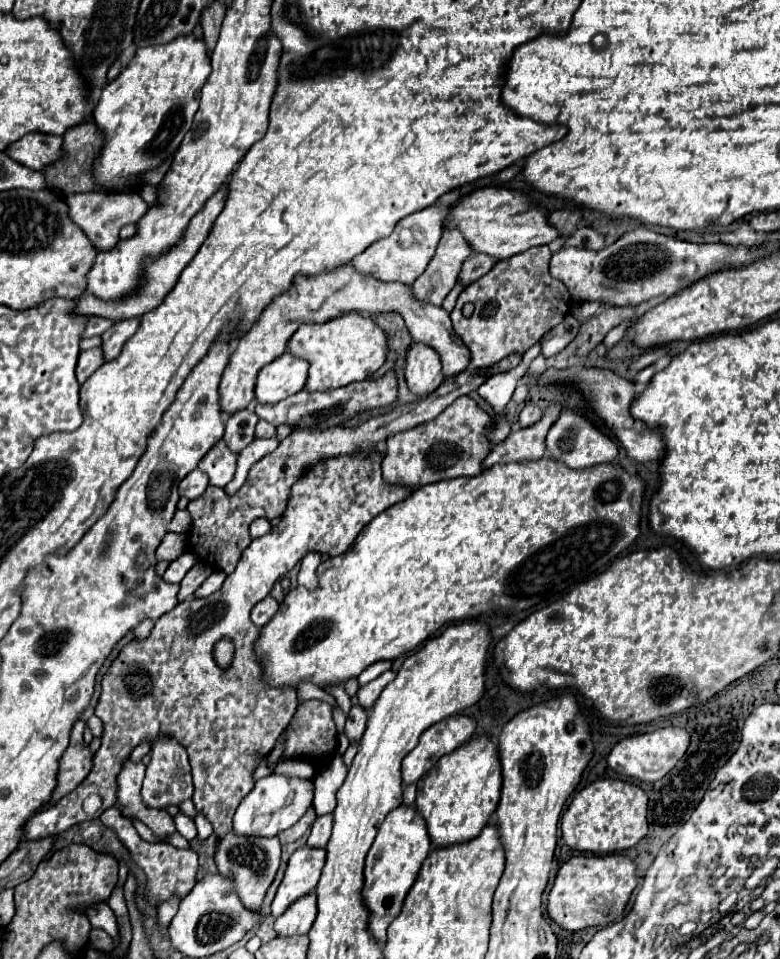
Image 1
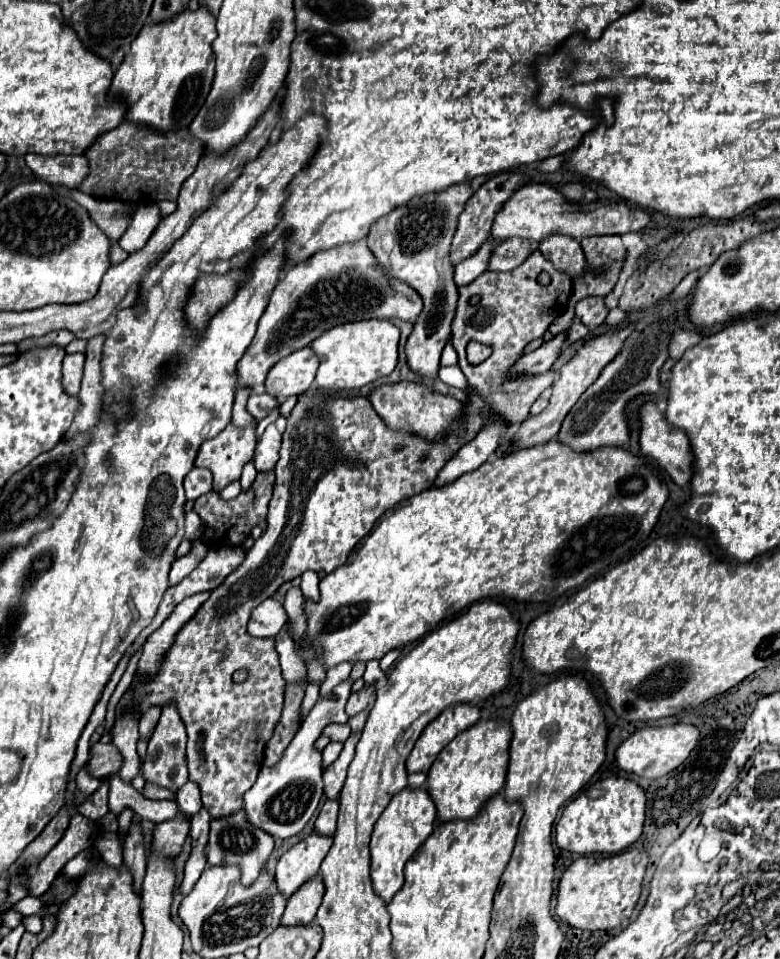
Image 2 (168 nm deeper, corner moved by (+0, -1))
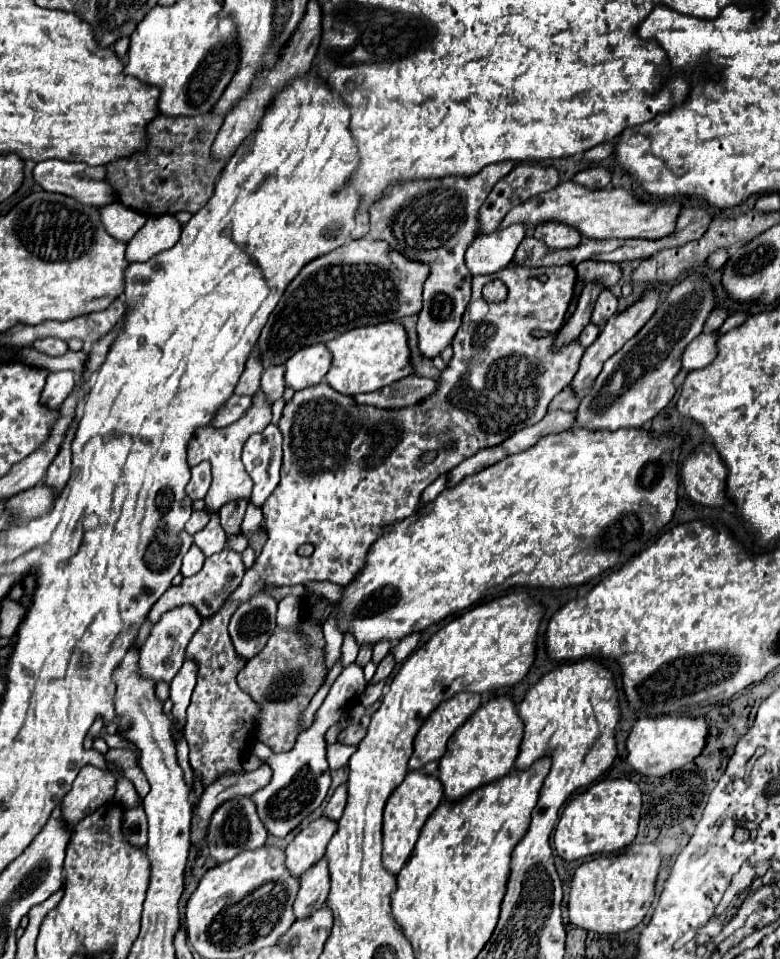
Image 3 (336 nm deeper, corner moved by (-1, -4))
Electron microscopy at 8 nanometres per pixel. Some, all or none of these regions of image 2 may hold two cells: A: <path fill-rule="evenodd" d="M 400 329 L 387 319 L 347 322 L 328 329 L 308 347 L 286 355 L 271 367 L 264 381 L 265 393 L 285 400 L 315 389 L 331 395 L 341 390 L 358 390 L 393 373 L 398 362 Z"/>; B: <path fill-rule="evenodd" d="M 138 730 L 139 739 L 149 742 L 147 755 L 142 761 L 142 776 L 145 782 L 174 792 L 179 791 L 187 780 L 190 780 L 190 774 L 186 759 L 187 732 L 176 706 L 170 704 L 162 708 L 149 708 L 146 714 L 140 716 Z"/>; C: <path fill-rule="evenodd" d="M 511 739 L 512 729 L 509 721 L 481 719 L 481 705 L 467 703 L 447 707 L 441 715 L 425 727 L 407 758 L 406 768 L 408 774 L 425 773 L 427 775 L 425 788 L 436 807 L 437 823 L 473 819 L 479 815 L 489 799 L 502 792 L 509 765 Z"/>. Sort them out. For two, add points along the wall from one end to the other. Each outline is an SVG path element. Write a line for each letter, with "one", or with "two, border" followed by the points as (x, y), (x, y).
A: two, border (308, 347), (319, 361), (313, 379), (313, 388)
B: two, border (162, 708), (155, 725), (149, 741)
C: two, border (481, 719), (458, 733), (438, 753), (425, 773)

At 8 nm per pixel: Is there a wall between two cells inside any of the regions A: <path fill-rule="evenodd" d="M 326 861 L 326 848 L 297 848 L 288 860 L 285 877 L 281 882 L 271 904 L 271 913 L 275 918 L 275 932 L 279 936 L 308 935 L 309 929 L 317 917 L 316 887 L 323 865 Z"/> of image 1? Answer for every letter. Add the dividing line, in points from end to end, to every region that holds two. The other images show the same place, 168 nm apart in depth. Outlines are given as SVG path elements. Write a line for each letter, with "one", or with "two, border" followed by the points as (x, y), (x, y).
A: two, border (314, 890), (298, 897), (275, 919)

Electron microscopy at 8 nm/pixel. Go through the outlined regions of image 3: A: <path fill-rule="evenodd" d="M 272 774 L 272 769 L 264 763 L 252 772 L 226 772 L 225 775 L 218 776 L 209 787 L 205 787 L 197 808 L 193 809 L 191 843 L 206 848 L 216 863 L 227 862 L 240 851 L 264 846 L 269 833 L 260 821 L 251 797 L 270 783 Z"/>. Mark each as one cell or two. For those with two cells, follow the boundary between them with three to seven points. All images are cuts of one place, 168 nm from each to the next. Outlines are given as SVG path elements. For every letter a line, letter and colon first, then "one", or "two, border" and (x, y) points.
A: two, border (250, 797), (235, 795), (223, 802), (212, 813), (205, 834), (204, 847)

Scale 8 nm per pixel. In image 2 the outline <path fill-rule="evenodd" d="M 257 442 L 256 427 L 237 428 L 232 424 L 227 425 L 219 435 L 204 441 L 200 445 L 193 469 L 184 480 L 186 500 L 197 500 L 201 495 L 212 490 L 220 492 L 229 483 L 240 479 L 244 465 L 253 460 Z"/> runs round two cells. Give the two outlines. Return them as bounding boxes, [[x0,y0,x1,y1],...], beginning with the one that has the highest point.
[[194,425,257,491],[184,466,212,500]]

